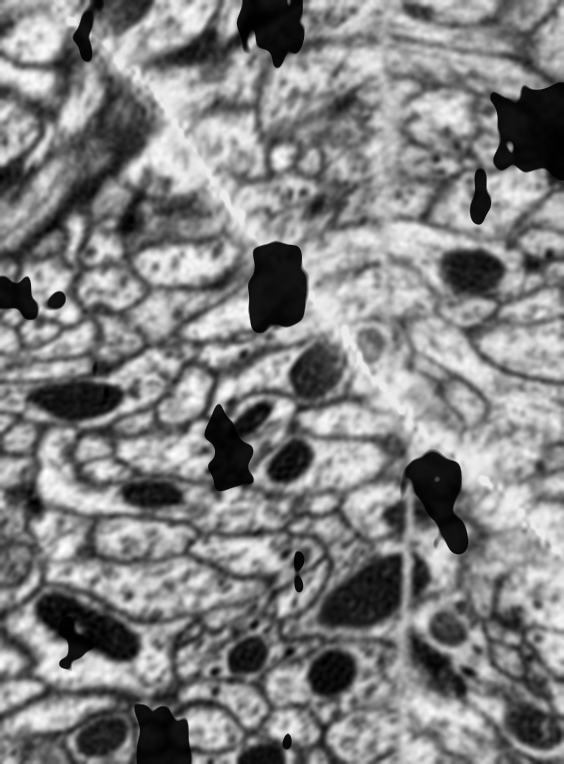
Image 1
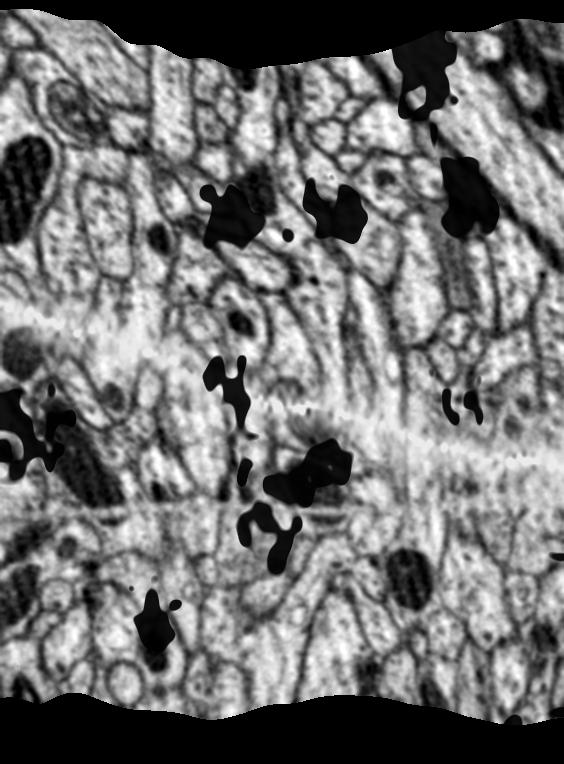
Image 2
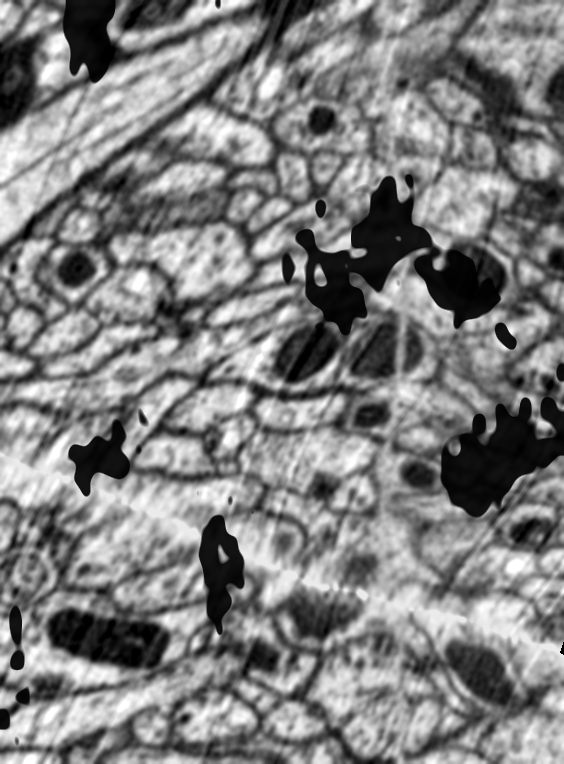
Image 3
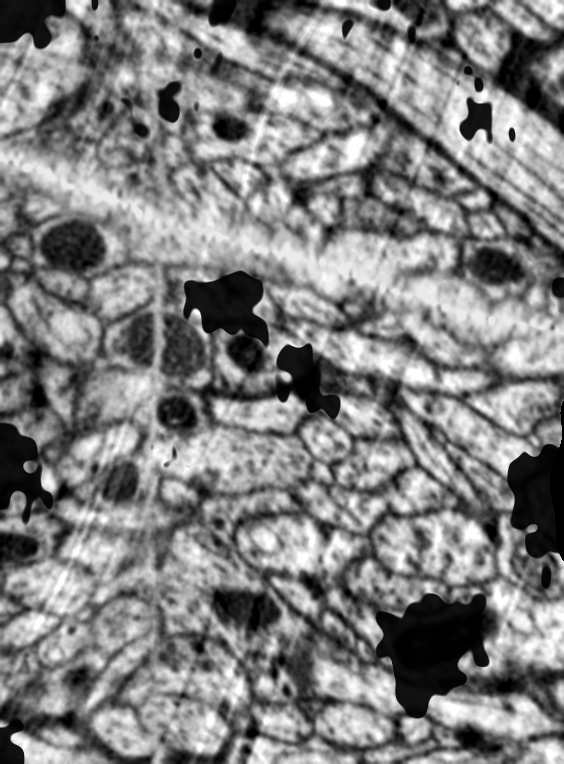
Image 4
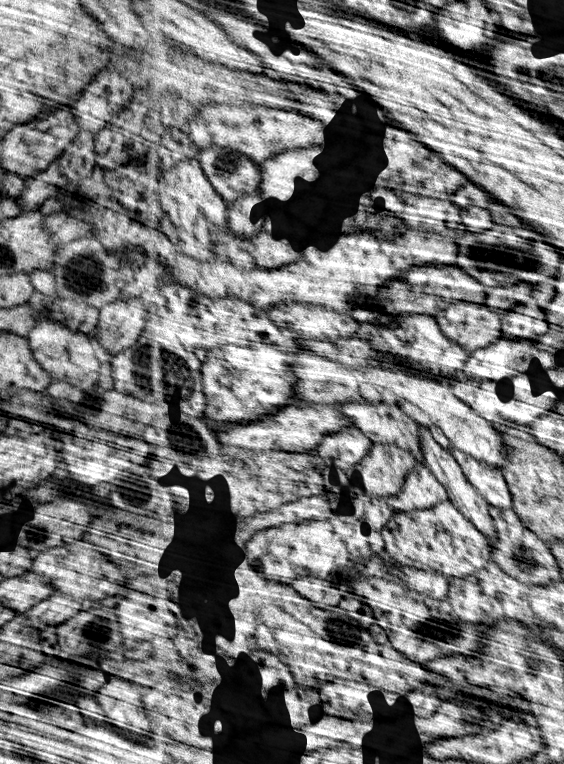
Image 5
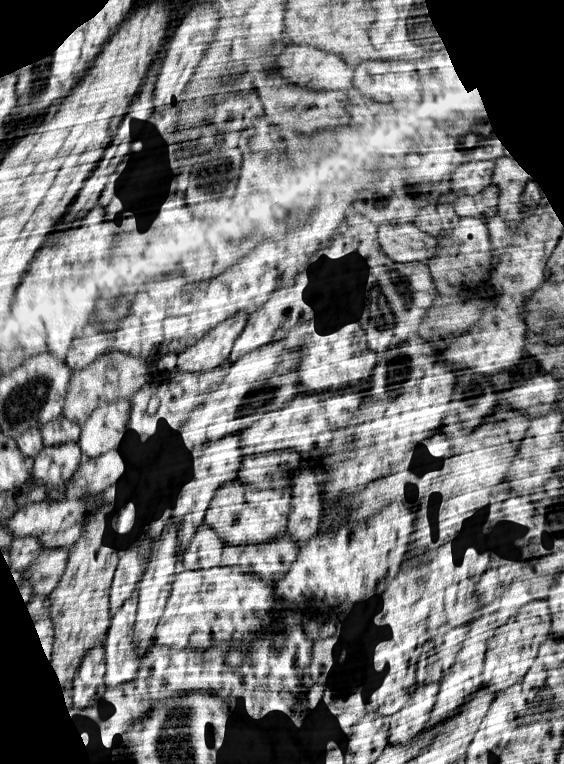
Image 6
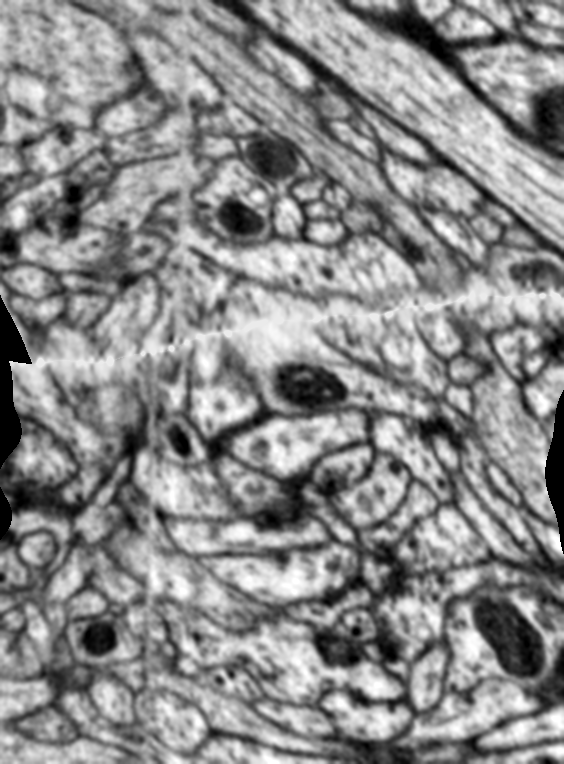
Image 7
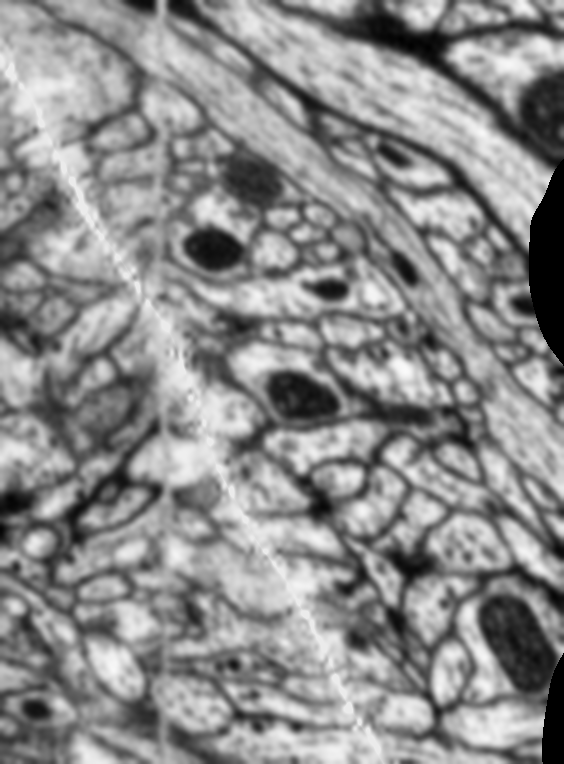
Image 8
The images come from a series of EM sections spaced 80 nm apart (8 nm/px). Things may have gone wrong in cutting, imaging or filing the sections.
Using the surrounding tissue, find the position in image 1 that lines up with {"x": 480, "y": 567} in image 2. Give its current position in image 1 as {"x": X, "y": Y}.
{"x": 463, "y": 193}

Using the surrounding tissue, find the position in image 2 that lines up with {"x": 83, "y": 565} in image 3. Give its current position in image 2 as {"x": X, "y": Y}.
{"x": 93, "y": 178}

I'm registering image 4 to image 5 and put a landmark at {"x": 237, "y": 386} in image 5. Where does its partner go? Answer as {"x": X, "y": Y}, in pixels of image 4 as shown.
{"x": 243, "y": 364}

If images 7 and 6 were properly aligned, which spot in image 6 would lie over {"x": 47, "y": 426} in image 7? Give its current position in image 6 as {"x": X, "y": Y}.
{"x": 524, "y": 304}

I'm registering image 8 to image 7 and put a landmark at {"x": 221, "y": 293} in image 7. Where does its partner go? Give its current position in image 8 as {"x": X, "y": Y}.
{"x": 202, "y": 319}

